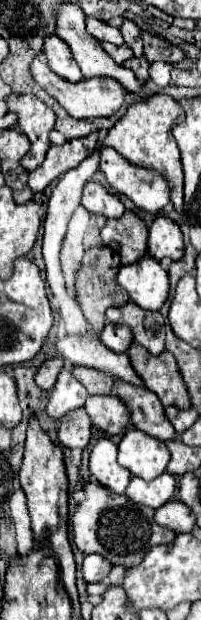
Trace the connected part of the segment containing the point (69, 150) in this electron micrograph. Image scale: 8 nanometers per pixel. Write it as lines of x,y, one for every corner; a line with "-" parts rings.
98,132
82,138
66,140
62,146
50,146
44,162
30,172
28,186
32,192
44,192
44,188
54,182
66,170
76,168
84,158
88,158
98,146

